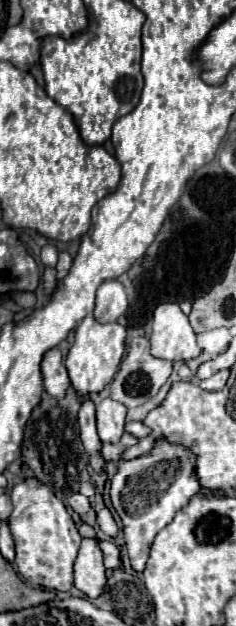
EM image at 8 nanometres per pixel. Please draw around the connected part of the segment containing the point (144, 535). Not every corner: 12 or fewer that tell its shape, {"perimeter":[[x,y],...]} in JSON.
{"perimeter":[[159,440],[119,462],[111,502],[135,572],[201,490],[195,456]]}

